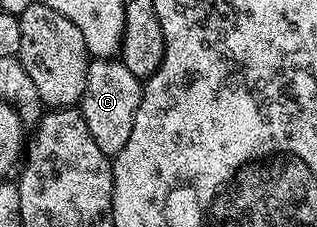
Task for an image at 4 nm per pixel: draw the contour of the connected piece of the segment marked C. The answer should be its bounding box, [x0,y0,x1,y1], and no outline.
[81,58,144,156]

